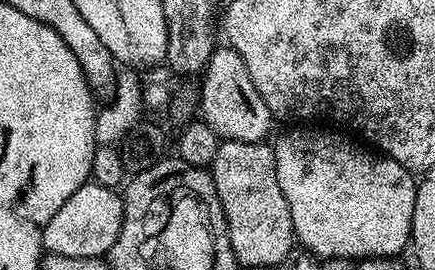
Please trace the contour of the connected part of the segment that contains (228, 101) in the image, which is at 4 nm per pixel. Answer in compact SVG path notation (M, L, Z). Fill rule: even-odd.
M227 45L217 46L204 67L202 78L204 80L200 83L198 111L204 114L201 115L203 122L208 123L210 129L214 129L214 133L219 135L221 140L233 139L234 141L259 143L269 138L268 130L274 126L272 114L266 101L262 101L262 93L258 93L258 89L254 89L254 81L250 81L250 73L246 70L246 61L242 61L242 57L234 48Z

